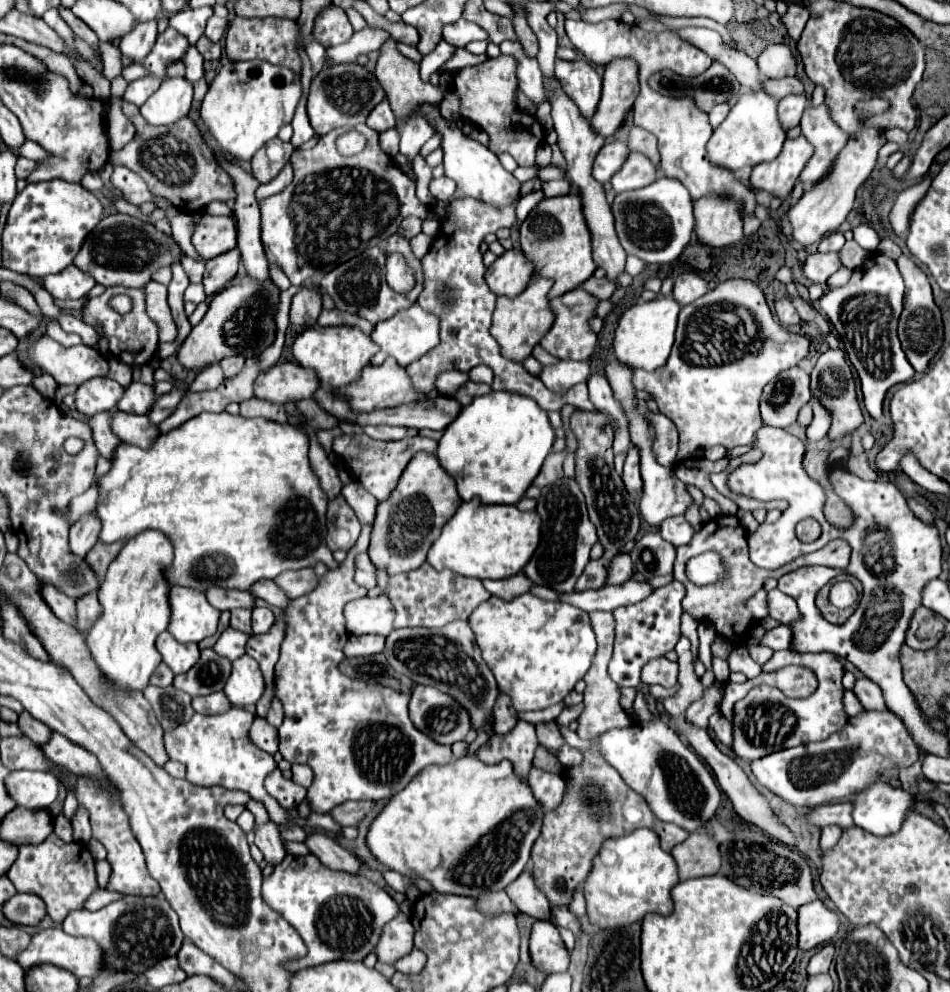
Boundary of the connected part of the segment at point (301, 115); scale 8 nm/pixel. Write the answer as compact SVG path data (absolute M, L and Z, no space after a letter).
M303 93L303 99L301 99L301 103L299 103L297 111L295 111L293 123L291 123L291 125L293 125L293 137L291 137L293 147L299 147L299 145L307 143L307 141L315 135L309 119L307 119L307 111L305 111L305 101L307 101L307 99L305 99L305 97L307 97L307 93Z

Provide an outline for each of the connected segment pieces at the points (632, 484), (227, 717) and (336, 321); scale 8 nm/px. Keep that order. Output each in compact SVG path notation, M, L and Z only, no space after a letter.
M631 445L631 449L627 451L625 465L623 465L623 481L625 481L625 487L627 487L627 491L631 495L639 493L641 487L643 487L641 473L639 473L639 451L637 451L637 445Z
M233 707L221 715L199 715L199 713L195 713L189 723L185 723L181 727L173 727L173 731L163 733L165 751L169 751L169 759L179 761L187 767L187 779L191 783L201 785L201 787L223 785L227 789L247 791L253 799L261 801L267 807L271 821L275 821L275 823L287 823L289 821L289 823L295 823L299 827L323 827L327 831L341 833L341 825L331 815L311 813L309 817L303 819L295 807L283 809L277 803L277 799L273 799L265 791L263 779L267 777L267 773L271 773L277 767L277 763L269 753L255 747L253 741L249 739L249 727L251 727L253 719L255 719L255 715L241 709L241 707Z
M323 309L317 323L321 327L329 327L329 325L357 325L361 327L365 333L373 331L373 325L367 319L361 319L359 315L345 315L345 311L337 311L337 309Z

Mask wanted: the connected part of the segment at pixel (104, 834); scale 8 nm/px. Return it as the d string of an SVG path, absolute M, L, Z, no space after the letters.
M59 769L67 781L75 787L77 791L77 799L83 807L89 809L91 813L91 831L93 831L93 837L97 841L101 841L107 849L107 861L111 865L111 877L109 877L109 885L107 889L109 891L115 891L115 893L121 893L121 895L141 895L141 897L149 897L149 895L157 895L161 889L159 889L159 883L153 881L153 877L149 875L147 867L145 867L145 857L143 857L143 851L137 843L137 839L133 837L131 833L131 827L129 827L129 819L119 803L119 799L111 799L109 791L107 791L107 785L103 783L101 789L95 787L95 783L91 779L85 779L85 777L77 777L73 773L67 773L65 769Z

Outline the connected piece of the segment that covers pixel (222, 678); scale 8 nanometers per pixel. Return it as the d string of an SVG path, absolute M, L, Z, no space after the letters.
M203 649L201 659L187 673L177 675L173 685L193 697L221 691L231 673L231 661L217 655L213 649Z

